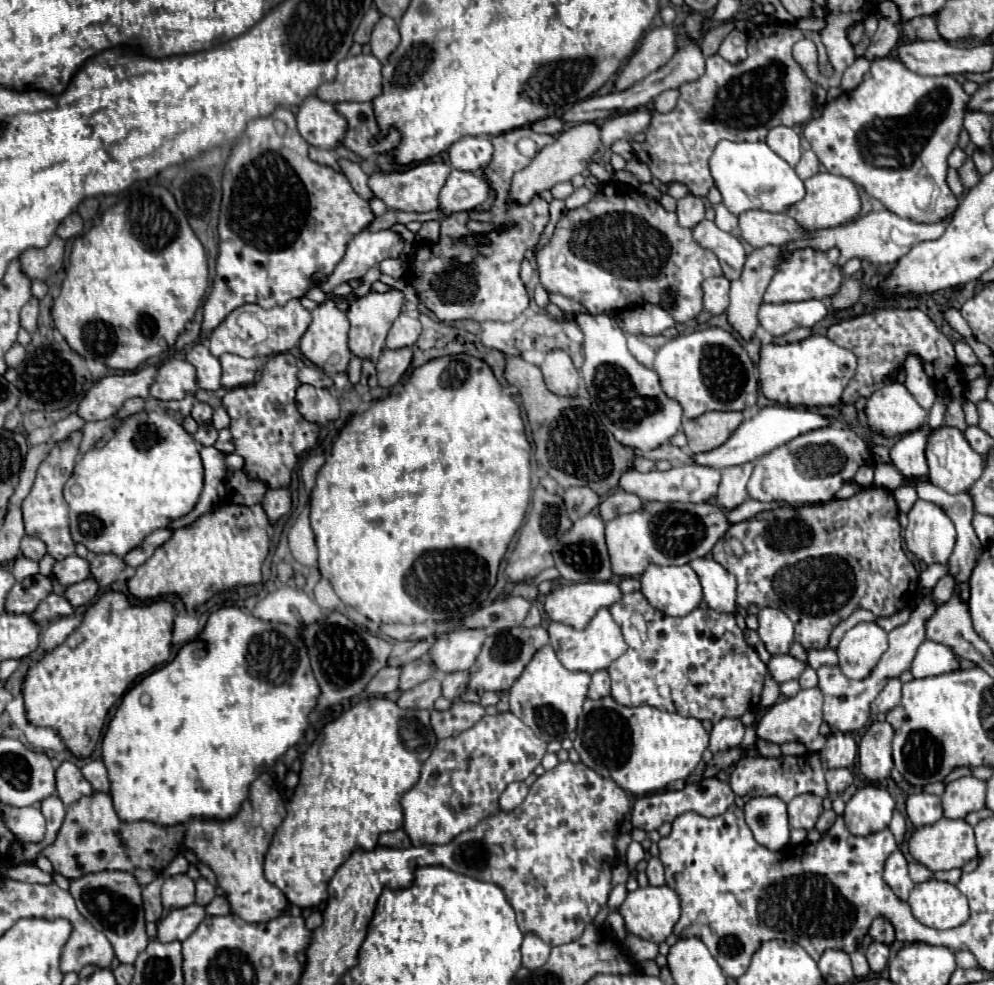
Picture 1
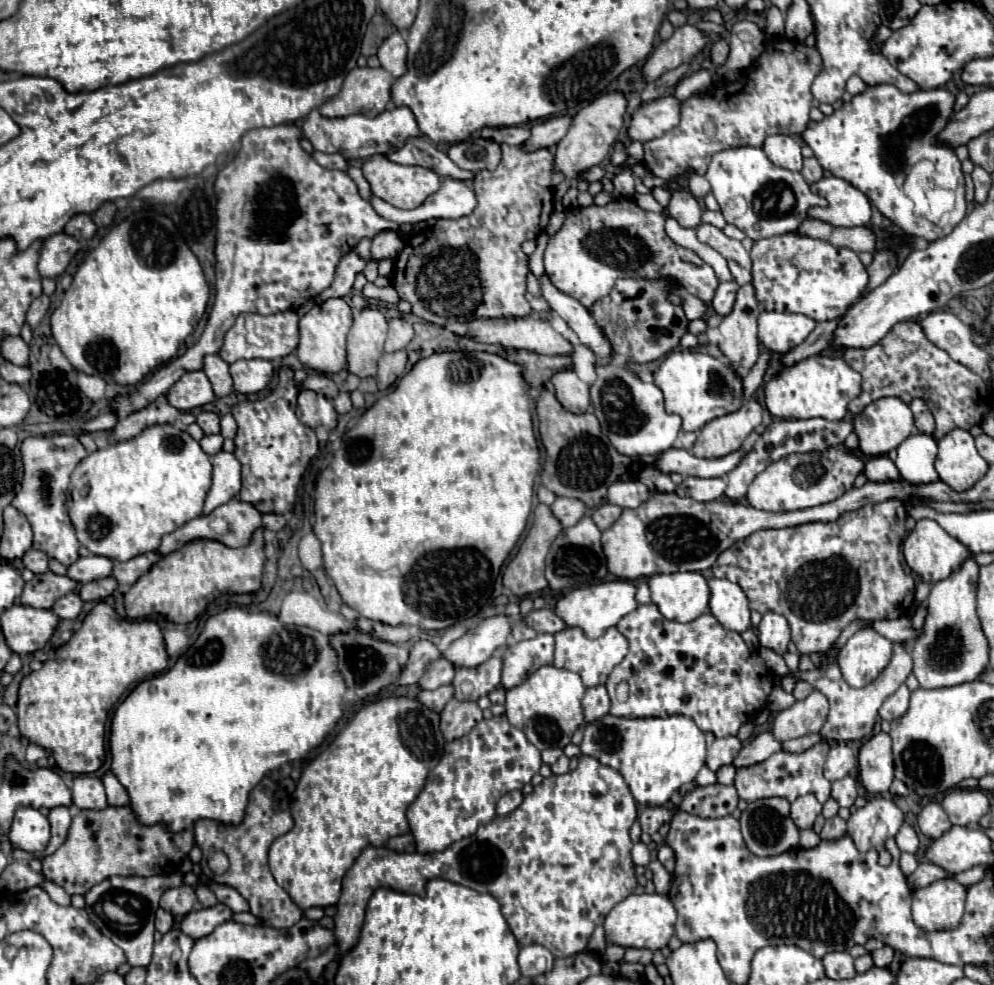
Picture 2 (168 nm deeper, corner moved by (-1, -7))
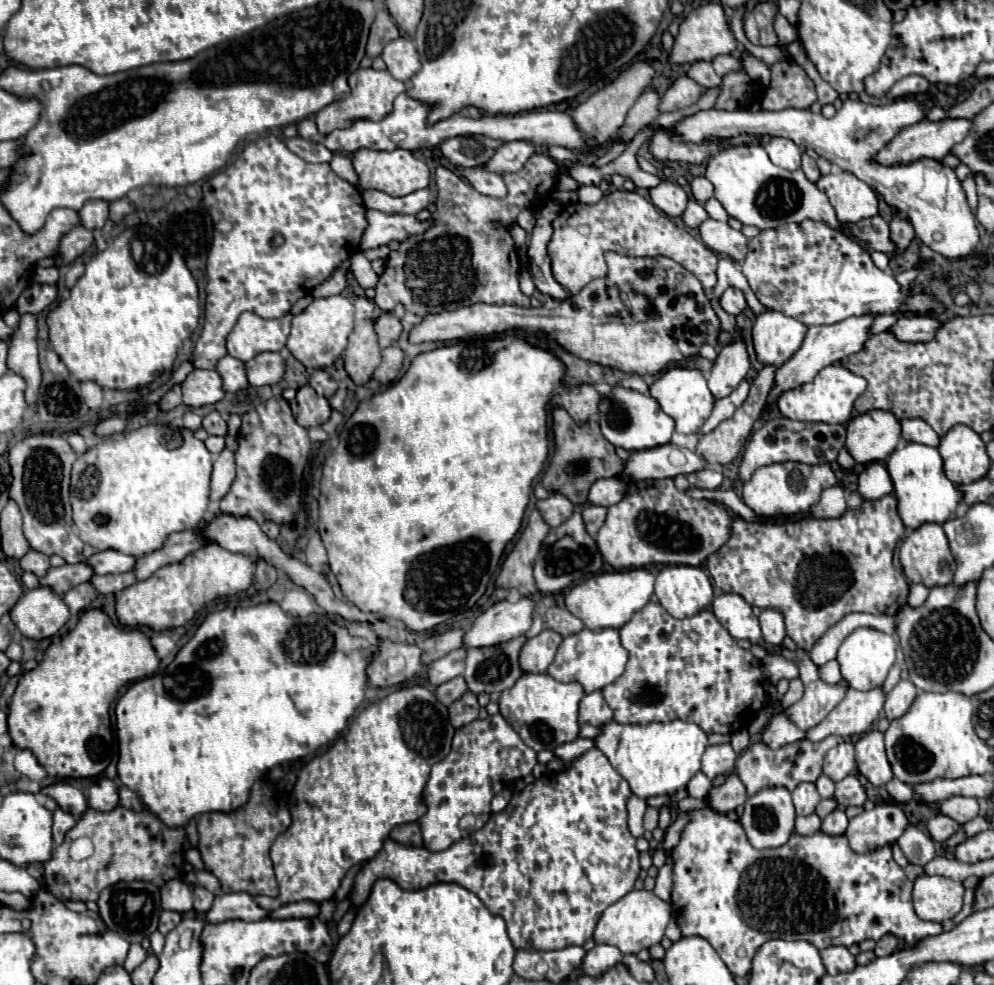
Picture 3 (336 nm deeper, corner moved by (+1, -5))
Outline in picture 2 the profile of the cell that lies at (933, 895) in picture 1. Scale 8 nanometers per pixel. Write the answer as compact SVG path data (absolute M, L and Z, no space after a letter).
M952 878L914 890L912 918L922 930L954 930L964 916L966 888Z

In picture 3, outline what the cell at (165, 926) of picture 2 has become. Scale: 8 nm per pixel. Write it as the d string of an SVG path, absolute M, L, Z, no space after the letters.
M164 910L164 912L160 914L160 926L158 926L158 930L160 930L162 934L168 934L170 930L174 930L174 928L180 924L180 920L182 920L182 916L180 916L178 912Z

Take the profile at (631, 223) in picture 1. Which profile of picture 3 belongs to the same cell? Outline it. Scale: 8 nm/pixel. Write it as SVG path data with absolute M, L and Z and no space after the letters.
M614 190L598 204L568 204L552 226L554 234L548 242L552 272L570 294L578 294L588 282L606 274L606 250L624 256L668 256L690 270L704 288L716 284L716 254L636 192Z

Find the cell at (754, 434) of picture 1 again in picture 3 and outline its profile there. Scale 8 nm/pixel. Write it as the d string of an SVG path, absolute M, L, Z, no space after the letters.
M664 444L650 450L632 452L624 464L624 474L632 480L658 480L698 472L704 466L706 464L694 452L674 444Z

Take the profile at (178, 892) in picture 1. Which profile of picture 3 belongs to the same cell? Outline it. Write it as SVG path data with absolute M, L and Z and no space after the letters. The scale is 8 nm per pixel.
M180 878L168 880L160 888L160 894L162 894L162 908L164 910L174 910L180 914L192 910L192 890Z

